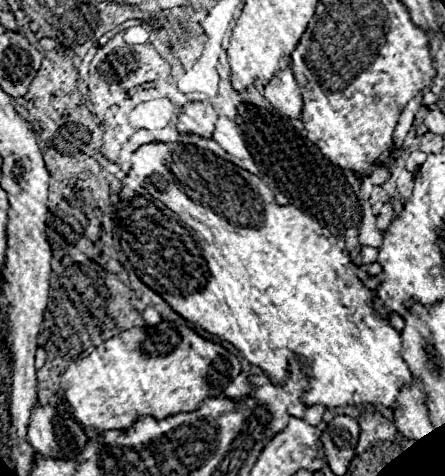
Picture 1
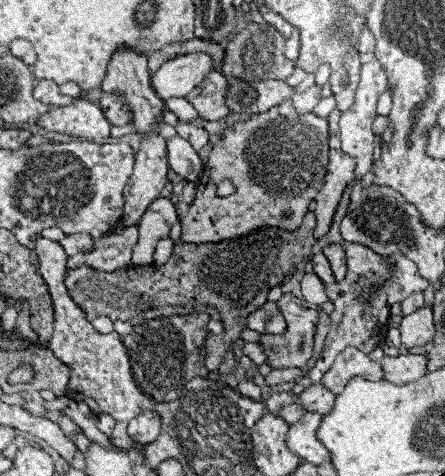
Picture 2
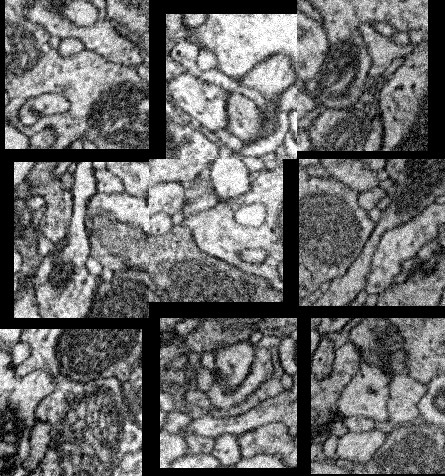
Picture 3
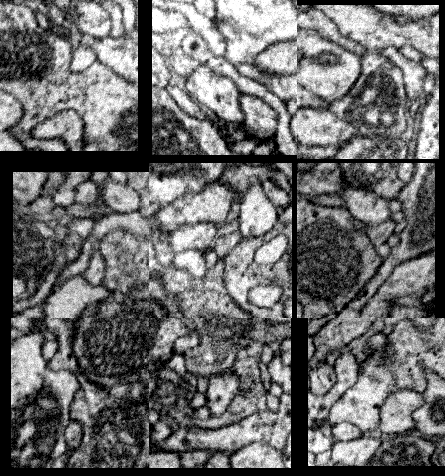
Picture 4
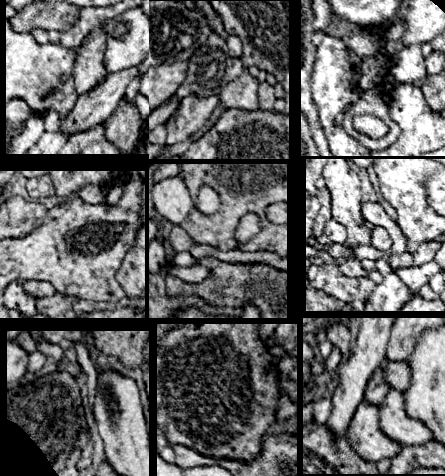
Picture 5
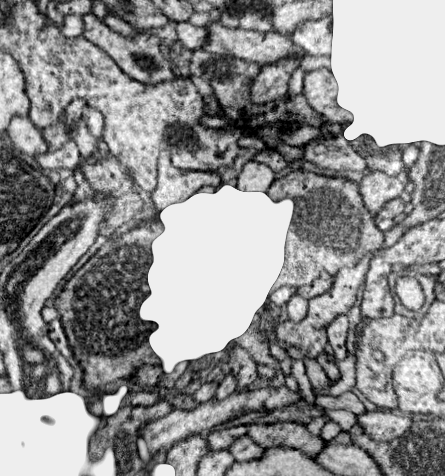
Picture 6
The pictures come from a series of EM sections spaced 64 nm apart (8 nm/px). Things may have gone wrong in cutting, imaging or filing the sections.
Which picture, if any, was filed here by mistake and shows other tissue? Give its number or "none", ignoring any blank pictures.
1

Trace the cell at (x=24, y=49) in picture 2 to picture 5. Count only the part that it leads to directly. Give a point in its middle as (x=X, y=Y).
(x=15, y=111)

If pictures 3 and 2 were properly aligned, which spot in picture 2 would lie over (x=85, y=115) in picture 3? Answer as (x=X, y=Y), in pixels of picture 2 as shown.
(x=24, y=208)

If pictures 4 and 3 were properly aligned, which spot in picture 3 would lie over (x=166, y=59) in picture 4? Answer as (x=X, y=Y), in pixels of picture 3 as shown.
(x=143, y=46)

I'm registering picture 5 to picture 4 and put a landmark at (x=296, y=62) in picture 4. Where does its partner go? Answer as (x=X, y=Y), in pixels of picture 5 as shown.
(x=103, y=72)

